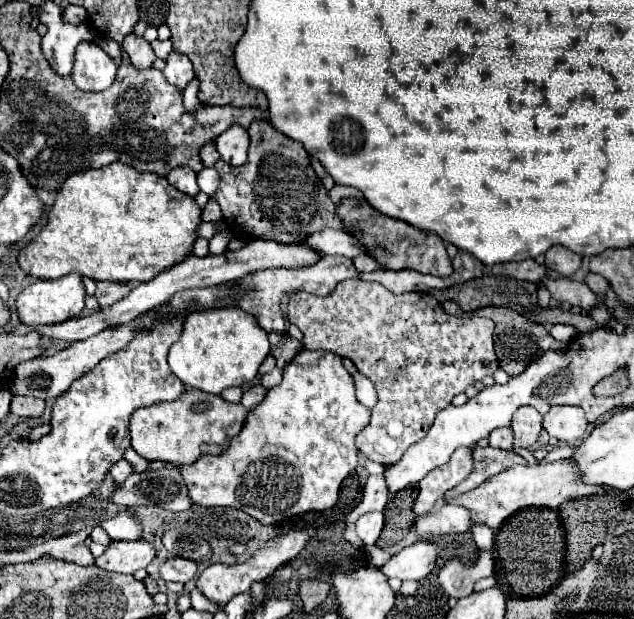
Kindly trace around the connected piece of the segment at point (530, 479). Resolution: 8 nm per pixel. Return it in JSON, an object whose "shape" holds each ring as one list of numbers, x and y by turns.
{"shape":[[562,459,556,463,548,465,516,465,510,467,490,479,486,479,482,485,478,485,472,491,466,491,458,499,448,499,448,503,464,505,466,509,472,511,472,521,474,523,486,523,492,529,498,529,500,523,514,515,520,509,526,507,548,507,548,509,558,509,568,499,574,497,584,497,590,493,600,493,600,487,588,487,588,483,582,481,580,467,576,465,574,459]]}

